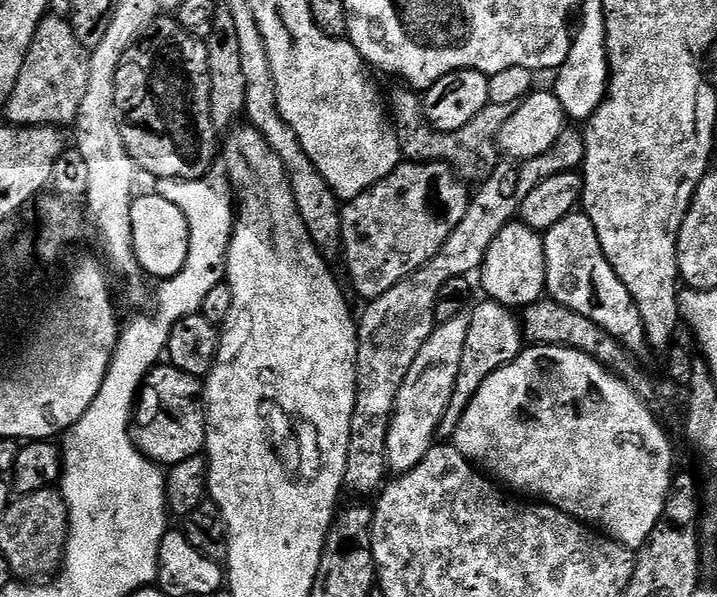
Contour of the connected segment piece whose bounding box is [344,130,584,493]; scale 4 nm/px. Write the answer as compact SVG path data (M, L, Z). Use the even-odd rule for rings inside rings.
M565 130L552 151L533 160L523 161L516 173L508 172L501 180L499 175L489 175L485 179L488 181L477 192L475 189L468 201L466 218L458 222L454 234L446 238L438 255L414 274L402 278L402 282L390 286L386 294L363 305L364 313L359 313L356 334L356 405L344 475L344 488L347 491L375 493L385 483L384 475L389 475L386 438L392 411L398 390L410 366L414 366L414 358L418 358L418 350L422 350L426 338L430 338L432 329L438 323L436 300L440 297L442 286L451 280L471 277L471 272L472 275L479 273L486 258L486 250L490 250L490 242L494 242L501 230L519 217L526 194L530 194L530 190L534 190L534 186L538 186L547 176L579 169L583 159L583 139L577 133L575 136L572 130Z

